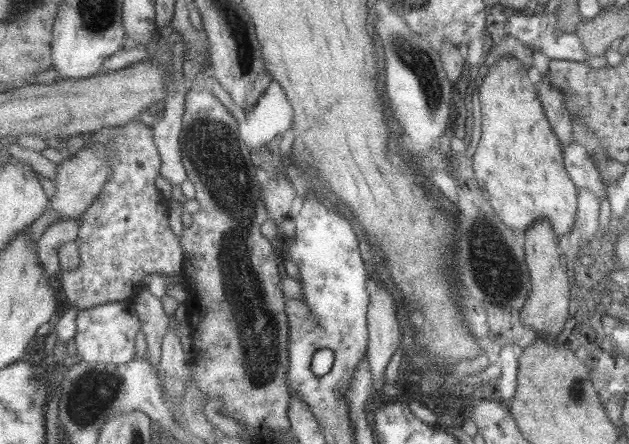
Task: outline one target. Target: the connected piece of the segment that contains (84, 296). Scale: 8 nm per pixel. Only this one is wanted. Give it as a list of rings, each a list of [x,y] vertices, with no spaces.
[[[133,120],[123,128],[107,127],[89,135],[89,146],[101,144],[108,149],[113,173],[98,198],[83,214],[79,224],[80,234],[76,242],[79,243],[82,264],[73,271],[62,270],[59,275],[70,307],[77,307],[79,310],[135,297],[137,292],[144,288],[145,275],[149,273],[179,276],[179,273],[186,268],[186,254],[182,241],[177,238],[169,225],[171,207],[169,199],[166,199],[155,185],[162,171],[163,160],[155,143],[153,126]]]

